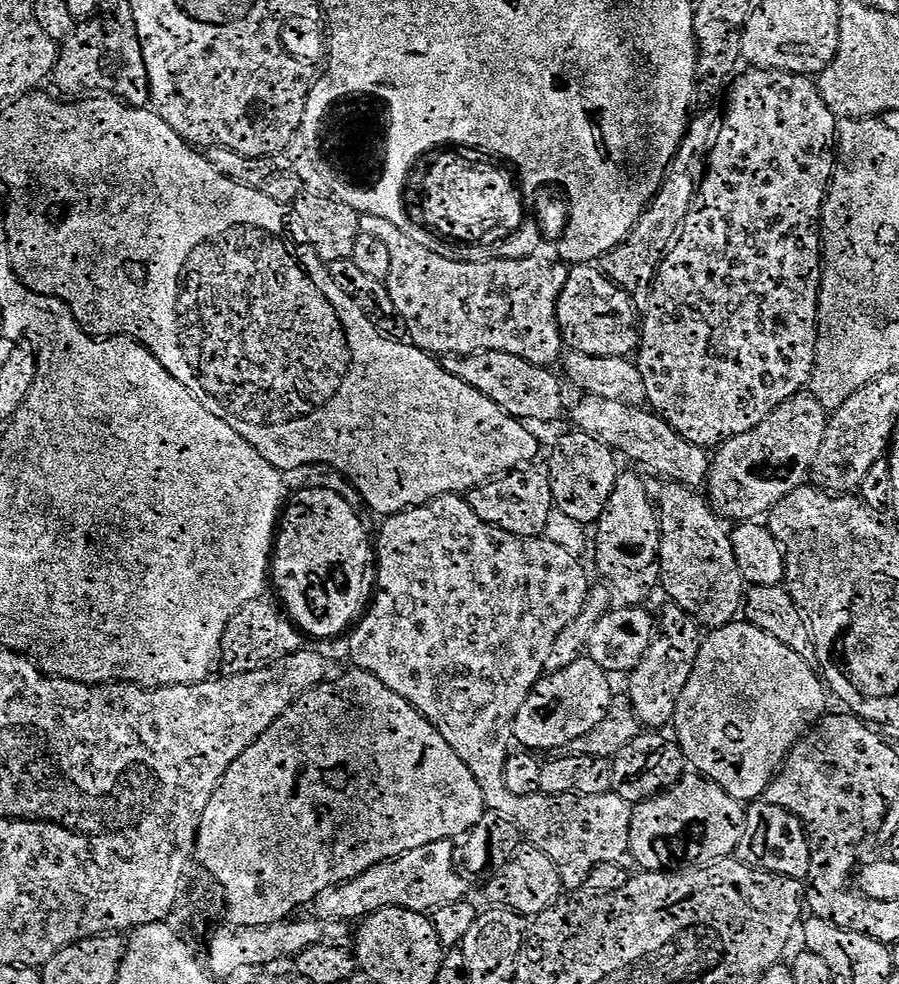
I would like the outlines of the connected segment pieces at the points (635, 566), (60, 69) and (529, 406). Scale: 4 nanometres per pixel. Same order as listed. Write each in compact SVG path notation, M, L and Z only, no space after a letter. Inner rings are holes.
M636 476L616 477L616 490L610 494L610 502L606 510L600 516L598 527L594 532L594 552L596 548L596 564L605 581L610 585L613 593L620 596L625 605L640 606L645 603L644 599L652 592L652 587L657 587L660 579L660 514L654 503L654 496L648 493L648 488Z
M128 2L116 4L106 12L81 23L72 36L63 41L58 52L54 81L72 98L103 94L134 108L145 107L152 99L152 87L148 81L144 47L136 29L132 5Z
M479 352L473 356L446 356L442 363L445 370L466 382L466 386L478 390L502 411L521 422L537 420L540 424L548 424L564 412L564 388L555 371L540 368L514 354Z

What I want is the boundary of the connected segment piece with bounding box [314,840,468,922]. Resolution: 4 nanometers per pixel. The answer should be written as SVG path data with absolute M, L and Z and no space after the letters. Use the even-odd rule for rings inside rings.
M439 840L430 846L407 852L404 856L397 856L394 860L387 860L366 874L325 892L315 901L315 915L321 920L360 922L383 908L405 908L432 914L437 908L461 903L467 897L464 895L468 888L464 885L465 877L461 869L452 865L452 847L453 841Z

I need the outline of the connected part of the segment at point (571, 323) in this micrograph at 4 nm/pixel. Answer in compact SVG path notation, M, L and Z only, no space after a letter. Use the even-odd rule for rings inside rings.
M578 264L569 271L556 317L560 323L560 334L571 351L591 356L628 358L642 343L642 320L639 315L636 317L636 308L637 301L604 275L599 267Z

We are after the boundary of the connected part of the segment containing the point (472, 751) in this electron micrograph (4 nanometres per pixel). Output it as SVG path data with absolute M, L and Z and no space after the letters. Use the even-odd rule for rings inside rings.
M456 494L439 496L418 508L395 513L383 523L380 541L377 539L374 544L374 560L378 565L374 599L347 637L348 652L356 663L353 665L379 678L431 722L438 734L446 738L450 750L454 750L454 754L466 762L470 774L474 774L474 782L478 782L482 790L485 809L493 817L515 824L531 847L546 854L558 870L561 885L572 891L569 893L579 893L586 878L603 864L631 869L634 864L630 846L633 805L626 803L617 792L593 796L515 796L506 790L504 761L518 710L522 710L545 675L546 658L550 658L558 634L578 618L588 597L590 579L581 561L546 538L515 536L482 522L467 499Z

